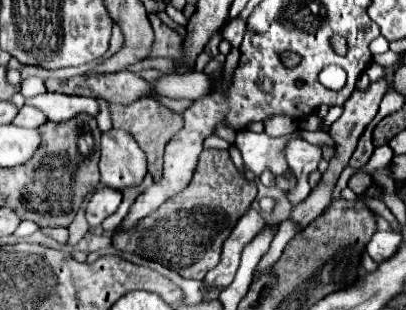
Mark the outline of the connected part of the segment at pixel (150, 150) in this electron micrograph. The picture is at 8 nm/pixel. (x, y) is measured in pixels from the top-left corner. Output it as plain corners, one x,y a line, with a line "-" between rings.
139,99
131,105
113,103
111,105
111,119
113,119
115,129
125,129
137,139
139,147
147,155
147,165
163,165
163,147
169,141
169,137
173,137
173,133
177,133
177,129
181,127
181,115
171,109
165,109
155,99

